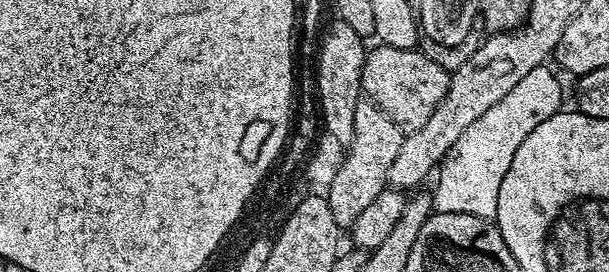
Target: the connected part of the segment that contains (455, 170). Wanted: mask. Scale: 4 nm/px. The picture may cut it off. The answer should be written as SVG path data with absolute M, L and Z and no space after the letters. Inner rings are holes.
M542 65L532 69L527 77L520 78L509 93L492 105L487 113L483 113L463 130L436 172L437 188L432 188L431 191L434 212L467 213L480 219L496 220L499 185L503 185L503 177L507 177L507 169L511 169L515 149L519 149L519 145L527 141L531 129L543 125L547 117L562 110L558 72L550 67Z

